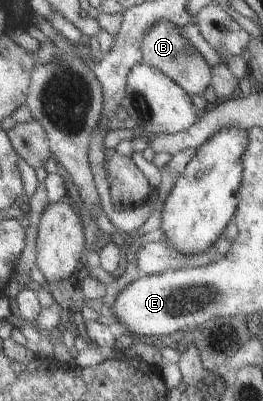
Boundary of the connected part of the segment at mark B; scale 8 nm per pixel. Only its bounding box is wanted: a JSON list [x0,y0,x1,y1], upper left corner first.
[139,21,211,96]

